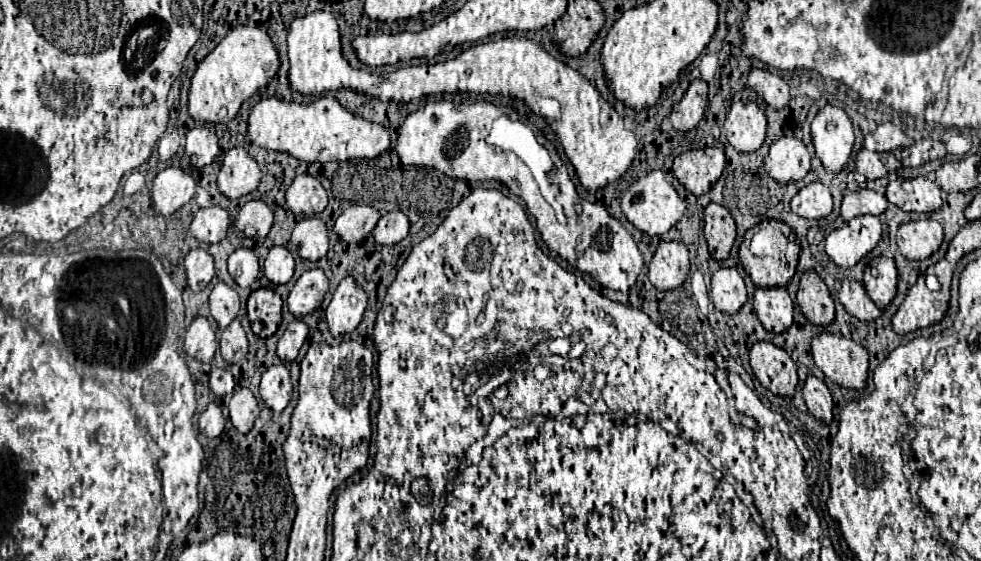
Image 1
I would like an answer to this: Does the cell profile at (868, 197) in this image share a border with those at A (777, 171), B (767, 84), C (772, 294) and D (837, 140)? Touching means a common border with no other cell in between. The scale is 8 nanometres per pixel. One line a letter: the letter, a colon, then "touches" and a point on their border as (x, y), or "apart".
A: apart
B: apart
C: apart
D: apart

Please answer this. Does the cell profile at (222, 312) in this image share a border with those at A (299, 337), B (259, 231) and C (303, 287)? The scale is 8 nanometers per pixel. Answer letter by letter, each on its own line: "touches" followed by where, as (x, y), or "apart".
A: apart
B: apart
C: apart

